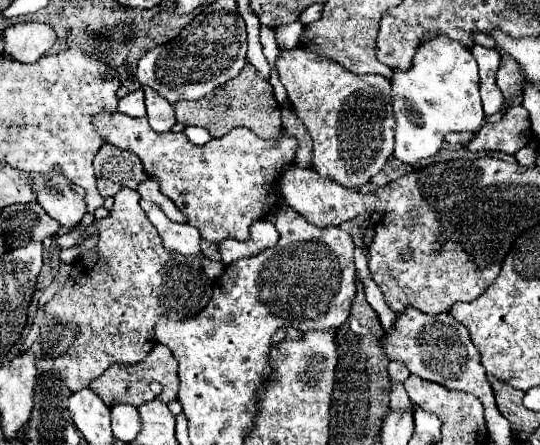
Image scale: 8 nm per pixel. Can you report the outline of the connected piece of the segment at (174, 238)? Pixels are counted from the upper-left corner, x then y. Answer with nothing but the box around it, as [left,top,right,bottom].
[141,201,201,255]

